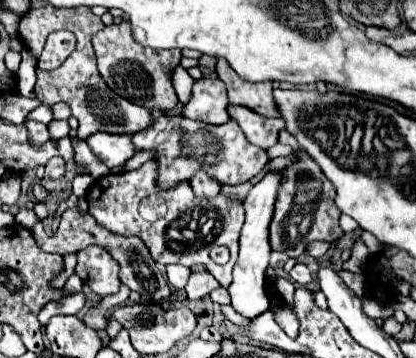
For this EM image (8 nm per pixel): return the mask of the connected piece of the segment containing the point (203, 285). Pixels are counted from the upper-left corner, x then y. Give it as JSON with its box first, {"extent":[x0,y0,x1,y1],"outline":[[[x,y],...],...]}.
{"extent":[185,272,219,300],"outline":[[[193,272],[189,276],[189,282],[185,284],[187,298],[191,298],[191,300],[199,300],[216,288],[219,288],[219,282],[209,272]]]}

